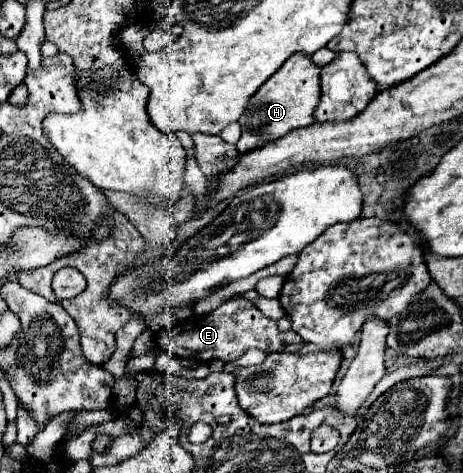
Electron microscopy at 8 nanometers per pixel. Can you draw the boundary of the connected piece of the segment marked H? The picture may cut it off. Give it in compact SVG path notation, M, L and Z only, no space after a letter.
M302 53L292 55L276 75L268 79L248 101L248 107L244 115L240 117L242 125L242 137L236 143L236 149L240 155L254 151L258 147L264 147L266 143L286 135L292 129L308 127L314 123L314 109L320 101L320 67L316 67L310 57L304 57Z

